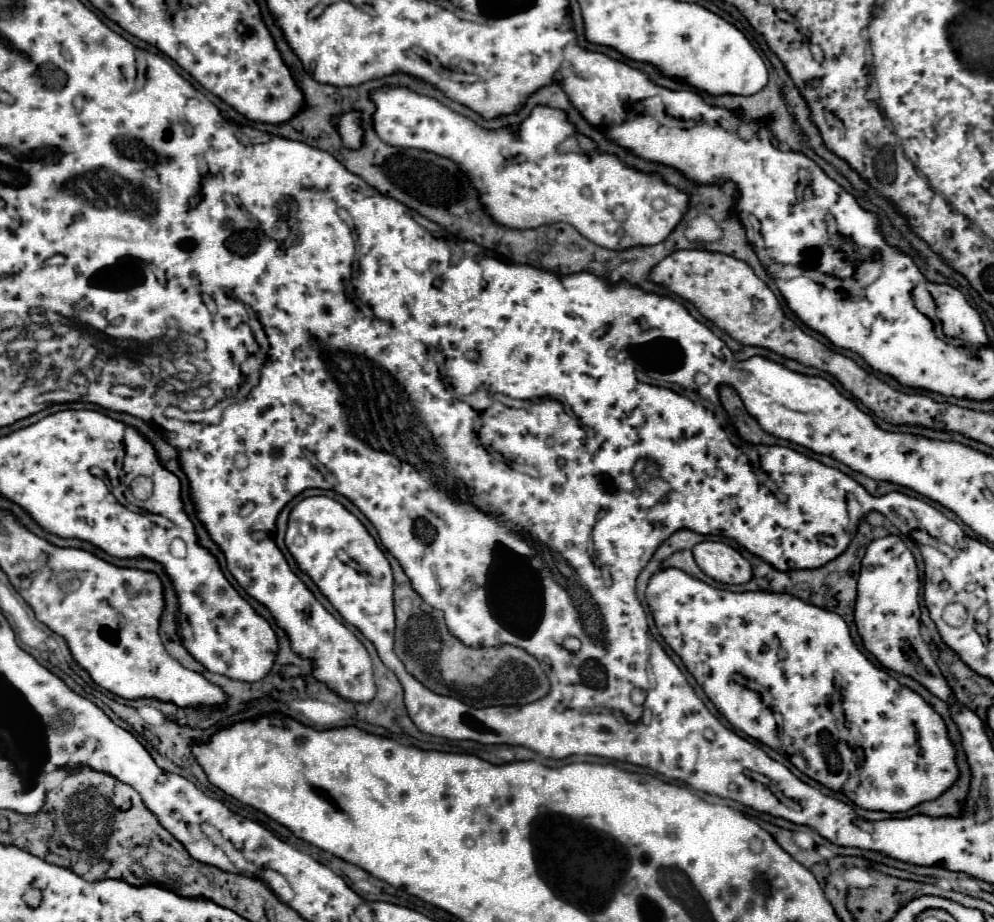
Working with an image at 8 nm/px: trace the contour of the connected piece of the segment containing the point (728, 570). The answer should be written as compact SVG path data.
M702 541L694 545L692 555L698 563L698 567L712 579L720 583L746 583L750 581L752 567L750 563L730 545L720 541Z

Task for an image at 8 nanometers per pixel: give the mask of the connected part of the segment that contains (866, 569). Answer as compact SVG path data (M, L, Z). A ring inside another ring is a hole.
M898 535L874 539L868 545L857 581L856 625L864 647L886 667L924 683L924 687L948 701L952 691L944 681L930 646L920 637L920 579L914 555Z

